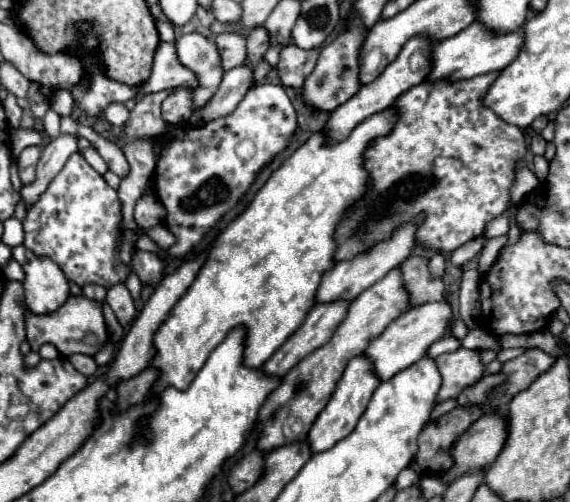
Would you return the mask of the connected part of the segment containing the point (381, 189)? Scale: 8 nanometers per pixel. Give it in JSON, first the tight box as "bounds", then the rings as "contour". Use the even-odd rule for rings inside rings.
{"bounds":[334,73,526,261],"contour":[[[498,73],[466,81],[420,83],[394,101],[396,123],[390,135],[376,137],[364,151],[368,191],[348,207],[334,231],[334,261],[350,261],[380,241],[392,239],[396,227],[422,217],[416,245],[450,255],[460,245],[484,235],[486,225],[508,209],[516,165],[526,155],[520,127],[504,123],[480,103],[480,95]],[[436,159],[454,159],[458,165],[436,165]]]}

